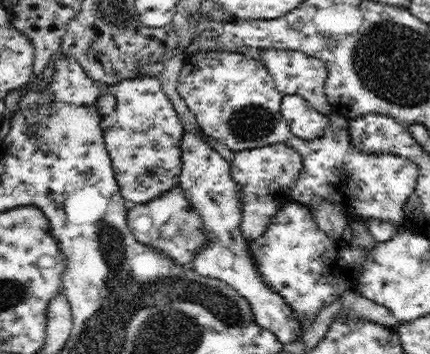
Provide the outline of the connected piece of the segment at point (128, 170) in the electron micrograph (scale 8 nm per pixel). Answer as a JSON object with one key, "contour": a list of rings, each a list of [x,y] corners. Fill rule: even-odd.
{"contour":[[[159,77],[126,79],[109,89],[115,95],[116,108],[102,118],[100,126],[116,182],[127,204],[149,203],[180,184],[182,121],[160,88]]]}

